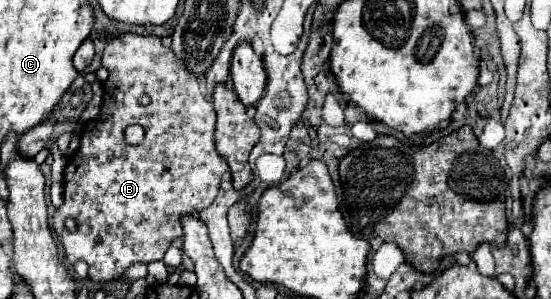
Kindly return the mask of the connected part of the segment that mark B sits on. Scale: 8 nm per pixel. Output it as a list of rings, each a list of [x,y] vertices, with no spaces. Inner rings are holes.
[[[122,33],[110,39],[102,55],[102,67],[110,71],[110,77],[102,85],[100,115],[84,125],[78,151],[66,159],[64,205],[60,205],[52,217],[66,261],[70,265],[86,261],[88,275],[96,283],[122,277],[134,263],[160,261],[170,243],[182,237],[180,217],[208,207],[218,193],[222,175],[228,171],[226,159],[216,151],[216,113],[212,101],[200,93],[196,75],[190,75],[190,71],[182,67],[182,59],[178,59],[170,47],[162,45],[160,37]],[[142,95],[150,97],[148,105],[140,105]],[[132,123],[142,125],[146,131],[140,145],[130,145],[124,139],[124,129]],[[66,217],[78,221],[76,233],[66,231]]]

